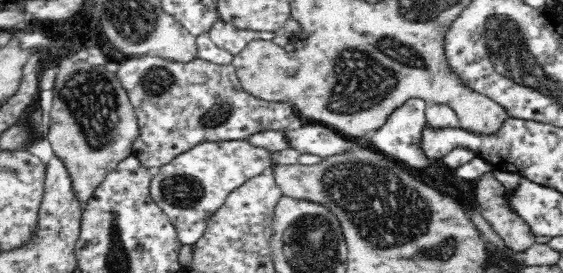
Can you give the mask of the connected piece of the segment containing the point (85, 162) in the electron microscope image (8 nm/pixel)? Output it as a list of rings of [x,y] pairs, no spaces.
[[[59,61],[59,73],[55,81],[52,108],[50,110],[50,126],[45,136],[49,140],[54,155],[65,164],[72,181],[72,191],[81,207],[91,199],[93,191],[119,165],[123,158],[133,154],[133,144],[140,136],[138,117],[133,110],[129,96],[123,89],[115,73],[107,71],[103,65],[87,65],[85,61]]]

